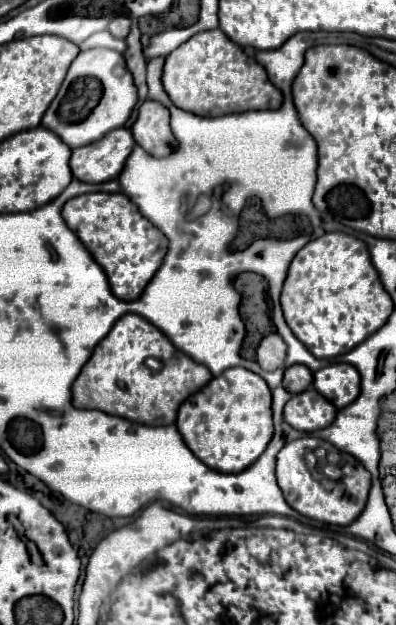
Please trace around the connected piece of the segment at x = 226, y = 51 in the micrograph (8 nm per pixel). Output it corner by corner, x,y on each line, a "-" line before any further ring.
220,29
196,33
166,57
162,85
178,109
200,117
220,117
248,109
278,109
282,93
268,81
264,67
248,57

